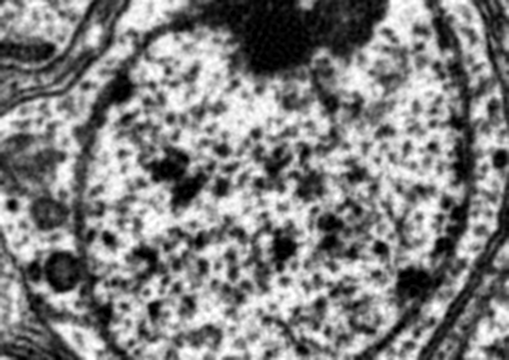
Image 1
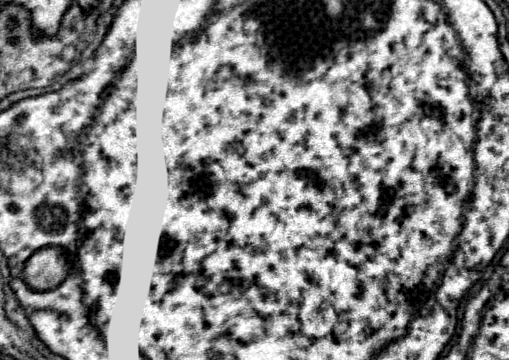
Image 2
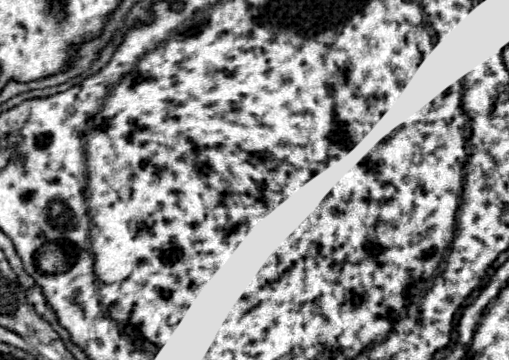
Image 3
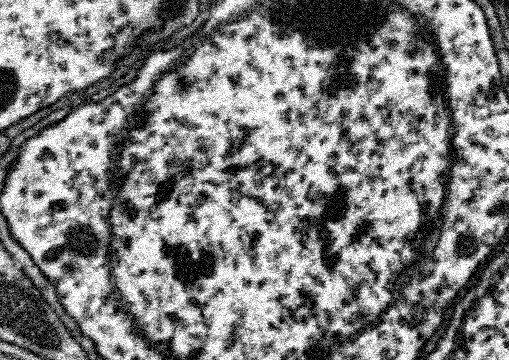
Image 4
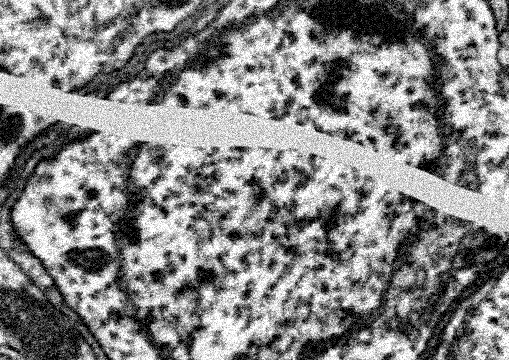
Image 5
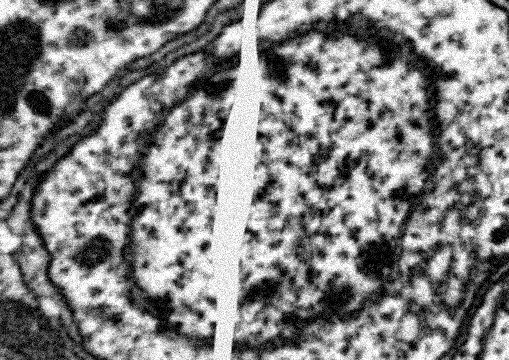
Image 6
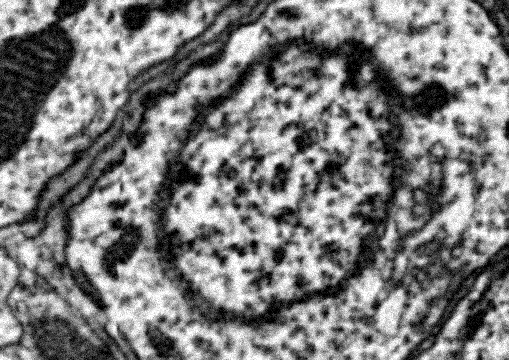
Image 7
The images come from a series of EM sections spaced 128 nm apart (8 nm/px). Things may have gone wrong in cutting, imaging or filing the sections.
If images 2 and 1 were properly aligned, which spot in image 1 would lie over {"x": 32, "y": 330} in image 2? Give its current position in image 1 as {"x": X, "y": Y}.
{"x": 56, "y": 333}

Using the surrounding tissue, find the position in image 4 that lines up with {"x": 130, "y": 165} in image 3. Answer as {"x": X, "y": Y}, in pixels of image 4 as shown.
{"x": 149, "y": 184}

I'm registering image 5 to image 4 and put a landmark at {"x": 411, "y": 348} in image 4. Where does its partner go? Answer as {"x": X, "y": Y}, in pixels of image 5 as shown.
{"x": 410, "y": 353}

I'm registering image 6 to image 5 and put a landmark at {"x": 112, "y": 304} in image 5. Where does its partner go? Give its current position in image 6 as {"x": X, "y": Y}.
{"x": 94, "y": 299}

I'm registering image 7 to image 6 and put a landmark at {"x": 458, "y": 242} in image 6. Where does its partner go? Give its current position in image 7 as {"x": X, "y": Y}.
{"x": 449, "y": 234}

